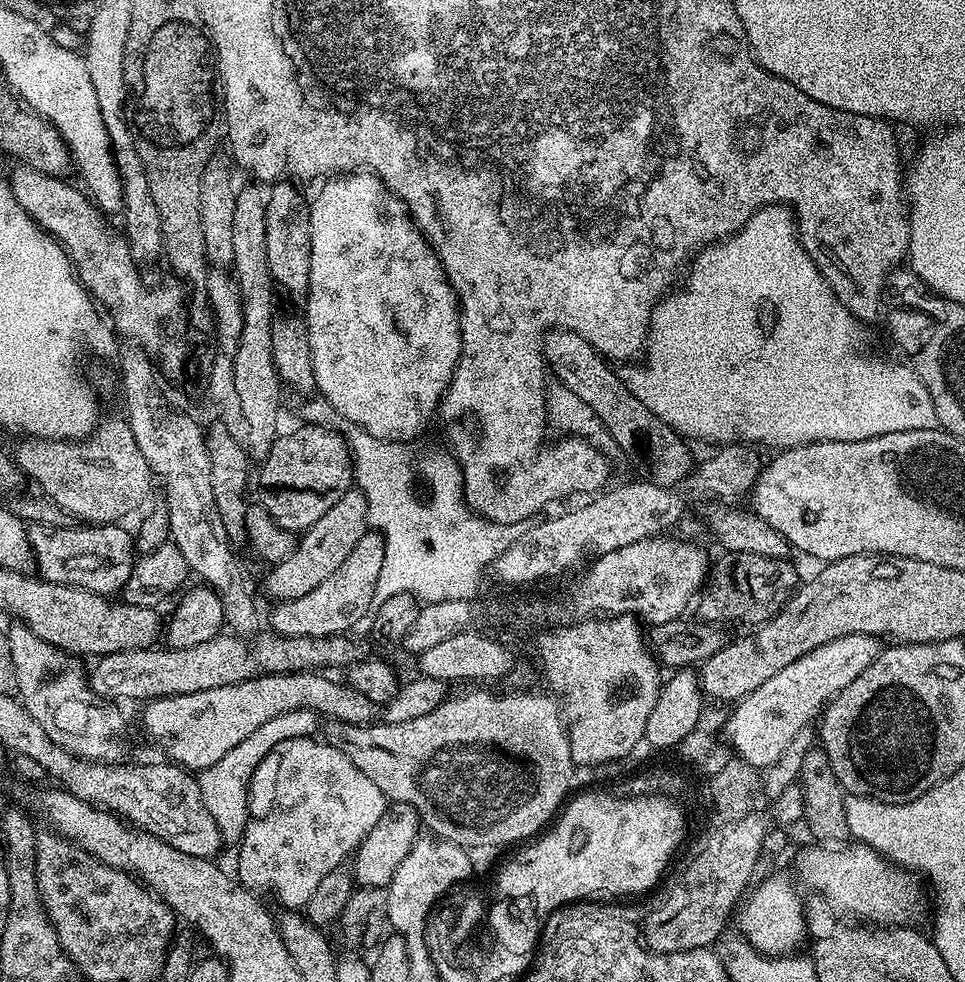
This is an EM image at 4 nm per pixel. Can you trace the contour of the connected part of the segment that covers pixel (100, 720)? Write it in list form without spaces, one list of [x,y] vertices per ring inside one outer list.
[[[12,622],[12,625],[7,625],[6,631],[10,642],[10,658],[14,658],[18,699],[38,722],[38,726],[46,730],[50,742],[62,746],[62,750],[66,750],[72,756],[80,757],[81,760],[94,760],[101,764],[123,761],[125,759],[124,716],[120,713],[121,705],[94,694],[94,690],[88,684],[88,676],[80,673],[76,668],[64,668],[65,653],[50,642],[38,638],[38,634],[34,634],[26,625]]]

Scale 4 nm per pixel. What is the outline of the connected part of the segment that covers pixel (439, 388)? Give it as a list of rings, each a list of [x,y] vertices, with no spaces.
[[[357,170],[351,174],[336,174],[325,179],[320,193],[310,204],[310,286],[306,301],[306,319],[310,334],[310,358],[314,362],[316,392],[327,400],[336,411],[350,422],[362,426],[374,438],[388,440],[391,444],[412,442],[412,439],[428,424],[428,419],[437,415],[440,399],[448,390],[448,384],[456,373],[456,363],[460,360],[460,303],[456,301],[456,291],[448,281],[439,256],[436,255],[428,237],[416,227],[415,220],[393,192],[380,181],[380,177],[368,170]]]

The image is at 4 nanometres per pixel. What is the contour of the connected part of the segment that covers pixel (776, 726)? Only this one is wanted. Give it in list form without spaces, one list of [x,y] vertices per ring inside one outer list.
[[[855,632],[831,640],[826,646],[818,646],[818,650],[810,650],[810,654],[798,658],[798,662],[790,662],[790,666],[766,678],[758,690],[733,707],[736,709],[732,717],[728,716],[726,720],[727,743],[731,751],[757,770],[768,769],[777,763],[795,736],[809,727],[828,701],[846,690],[846,686],[850,686],[850,682],[854,682],[854,678],[858,678],[881,651],[882,644],[877,637]]]

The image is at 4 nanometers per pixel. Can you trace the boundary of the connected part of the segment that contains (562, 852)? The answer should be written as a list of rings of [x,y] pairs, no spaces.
[[[604,792],[574,796],[547,831],[501,866],[494,880],[496,892],[501,888],[516,892],[516,899],[520,892],[528,892],[535,911],[551,914],[566,904],[593,898],[636,896],[659,882],[676,847],[684,840],[684,812],[675,804],[677,801],[663,795],[607,796]]]

